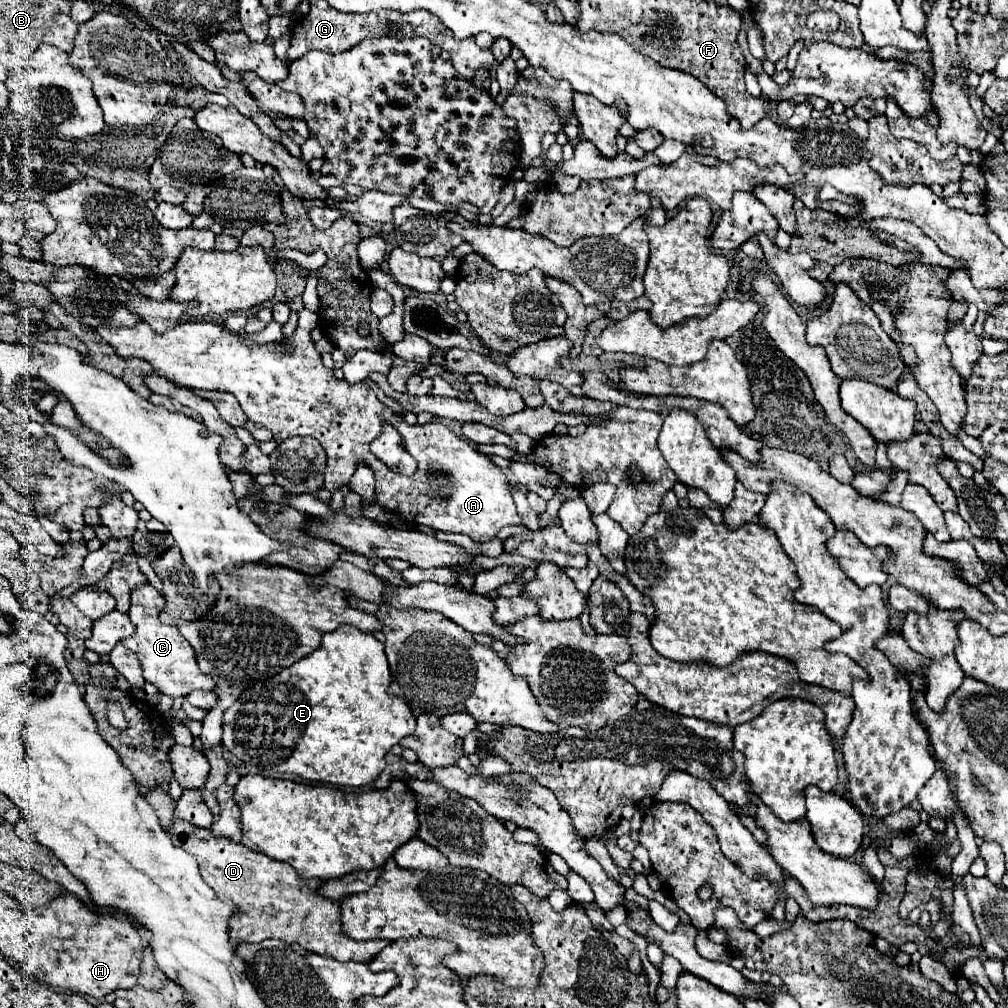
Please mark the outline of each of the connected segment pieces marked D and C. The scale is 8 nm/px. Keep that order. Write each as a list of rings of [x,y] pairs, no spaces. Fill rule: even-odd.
[[[177,820],[165,830],[173,842],[189,854],[203,860],[201,870],[205,882],[215,890],[219,898],[235,902],[237,912],[229,918],[231,940],[261,942],[267,938],[279,938],[287,944],[301,944],[305,950],[335,958],[341,962],[369,962],[389,940],[355,942],[341,932],[339,902],[327,900],[317,894],[321,880],[303,880],[287,862],[277,862],[261,852],[251,852],[243,844],[235,844],[229,838],[217,838],[209,828],[197,828],[189,822]]]
[[[151,584],[137,586],[131,592],[131,608],[127,612],[127,616],[131,618],[131,622],[135,624],[137,630],[131,638],[123,640],[123,646],[129,648],[133,654],[137,654],[137,658],[141,660],[145,682],[151,682],[153,686],[157,686],[159,692],[163,692],[171,698],[187,696],[193,690],[213,690],[215,682],[209,676],[201,674],[201,670],[195,662],[193,648],[179,634],[177,626],[159,622],[159,612],[163,610],[163,606],[165,606],[163,596],[155,588],[151,588]]]

